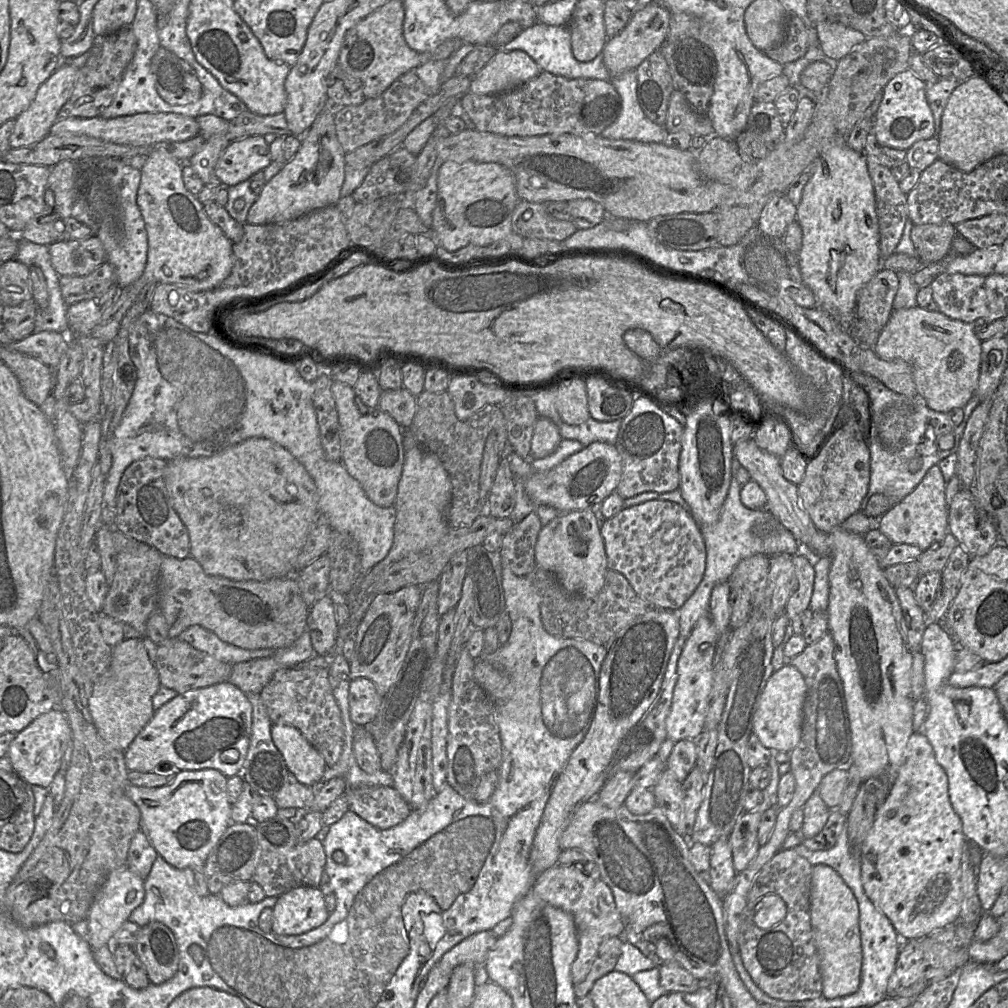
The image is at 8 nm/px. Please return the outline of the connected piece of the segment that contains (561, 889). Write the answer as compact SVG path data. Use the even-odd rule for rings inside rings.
M555 865L543 871L530 892L569 913L575 923L579 949L571 967L573 984L582 982L606 939L624 934L626 923L616 908L611 889L600 878L592 879L572 865Z

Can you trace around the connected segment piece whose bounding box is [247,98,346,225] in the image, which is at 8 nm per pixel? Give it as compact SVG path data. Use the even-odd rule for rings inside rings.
M327 98L327 107L319 113L312 126L301 137L301 145L294 157L284 164L279 173L265 183L258 199L248 212L247 223L254 225L280 224L319 209L335 206L338 203L345 178L346 153L336 135L334 116L335 107L329 105Z

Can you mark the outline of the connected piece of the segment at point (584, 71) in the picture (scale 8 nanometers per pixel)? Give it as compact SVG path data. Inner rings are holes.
M536 22L532 27L522 31L511 42L501 49L505 52L522 50L526 52L542 71L570 79L597 79L611 81L609 70L604 64L602 52L592 61L580 62L575 59L572 52L571 32L568 25L551 26Z

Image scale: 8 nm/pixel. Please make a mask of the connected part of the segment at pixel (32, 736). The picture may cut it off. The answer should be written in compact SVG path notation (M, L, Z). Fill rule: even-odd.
M55 707L41 714L28 727L16 734L7 756L13 772L28 784L49 788L55 775L60 771L62 758L68 741L72 739L72 731L65 712Z

